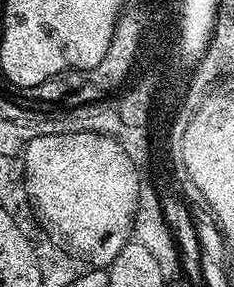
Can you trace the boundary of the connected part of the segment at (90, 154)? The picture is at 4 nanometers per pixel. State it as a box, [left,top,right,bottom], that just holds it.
[21,135,134,269]

